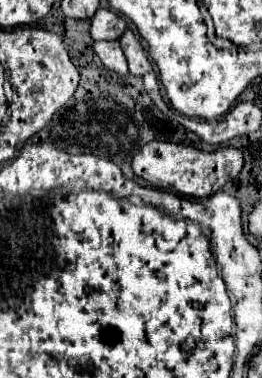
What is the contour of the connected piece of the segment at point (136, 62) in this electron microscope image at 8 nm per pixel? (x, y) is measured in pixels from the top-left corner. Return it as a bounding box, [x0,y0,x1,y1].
[120,29,152,77]

